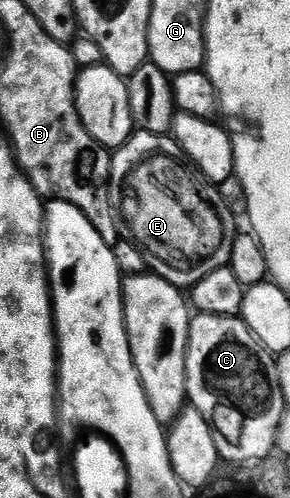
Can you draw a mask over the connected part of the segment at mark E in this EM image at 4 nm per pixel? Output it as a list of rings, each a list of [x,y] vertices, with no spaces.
[[[138,131],[131,135],[130,140],[123,147],[117,148],[113,152],[110,161],[110,204],[118,222],[119,236],[126,239],[132,245],[136,245],[136,249],[140,249],[140,257],[144,257],[147,268],[164,281],[168,281],[172,286],[179,289],[189,289],[193,287],[196,281],[200,281],[200,277],[208,277],[208,273],[212,273],[212,269],[220,269],[229,264],[236,234],[236,224],[232,213],[224,205],[221,190],[198,174],[197,170],[187,162],[187,157],[180,149],[178,142],[169,134],[157,135],[147,131]]]

